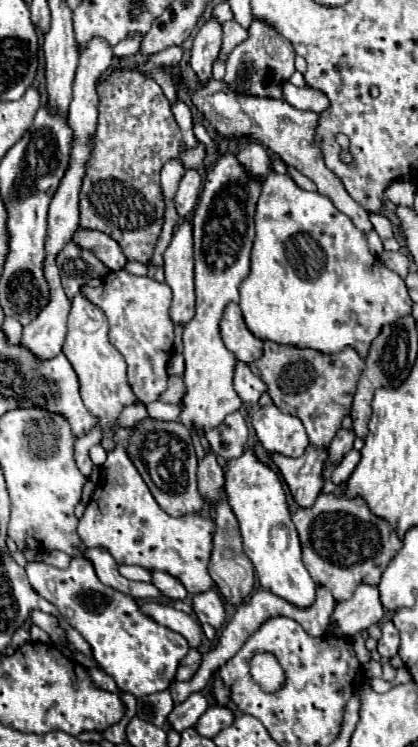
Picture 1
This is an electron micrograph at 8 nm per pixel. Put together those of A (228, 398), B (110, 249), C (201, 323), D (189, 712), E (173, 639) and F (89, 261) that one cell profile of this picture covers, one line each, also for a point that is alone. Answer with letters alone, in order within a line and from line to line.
A C
B
D
E
F

